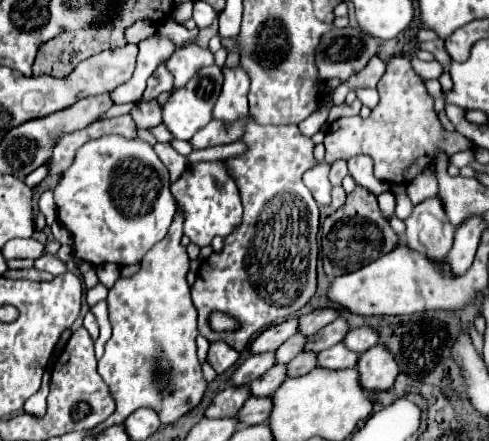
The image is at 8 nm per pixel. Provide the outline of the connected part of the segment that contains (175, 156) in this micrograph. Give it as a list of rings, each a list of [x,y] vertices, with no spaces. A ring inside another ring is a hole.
[[[156,144],[154,150],[156,150],[158,158],[164,162],[164,166],[168,168],[168,172],[170,172],[170,182],[176,182],[176,180],[184,174],[186,158],[180,156],[176,150],[172,150],[170,144]]]

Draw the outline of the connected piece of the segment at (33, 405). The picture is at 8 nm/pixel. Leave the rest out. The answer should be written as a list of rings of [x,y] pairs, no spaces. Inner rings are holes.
[[[46,372],[46,374],[44,374],[44,380],[42,380],[42,386],[40,386],[40,390],[38,390],[34,396],[30,396],[30,398],[26,400],[26,404],[24,404],[24,412],[26,412],[26,414],[30,414],[30,416],[36,416],[36,418],[46,414],[48,382],[50,382],[50,374]]]

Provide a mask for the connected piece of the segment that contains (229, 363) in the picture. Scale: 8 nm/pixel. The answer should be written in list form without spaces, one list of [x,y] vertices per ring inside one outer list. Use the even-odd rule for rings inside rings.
[[[216,342],[210,346],[210,352],[208,352],[208,364],[218,372],[218,374],[224,374],[228,368],[232,368],[236,362],[238,362],[240,354],[224,344],[224,342]]]

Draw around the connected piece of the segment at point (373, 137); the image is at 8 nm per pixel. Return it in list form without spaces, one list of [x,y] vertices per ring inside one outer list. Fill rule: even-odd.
[[[396,56],[388,62],[386,74],[378,82],[379,102],[368,118],[350,116],[340,118],[330,124],[324,146],[326,146],[326,162],[332,160],[348,160],[356,154],[366,154],[374,160],[374,174],[384,182],[406,184],[420,170],[430,166],[436,158],[436,152],[442,148],[448,156],[458,150],[468,150],[472,142],[458,132],[450,134],[442,128],[436,112],[434,98],[428,94],[424,82],[414,74],[410,60],[406,56]]]

